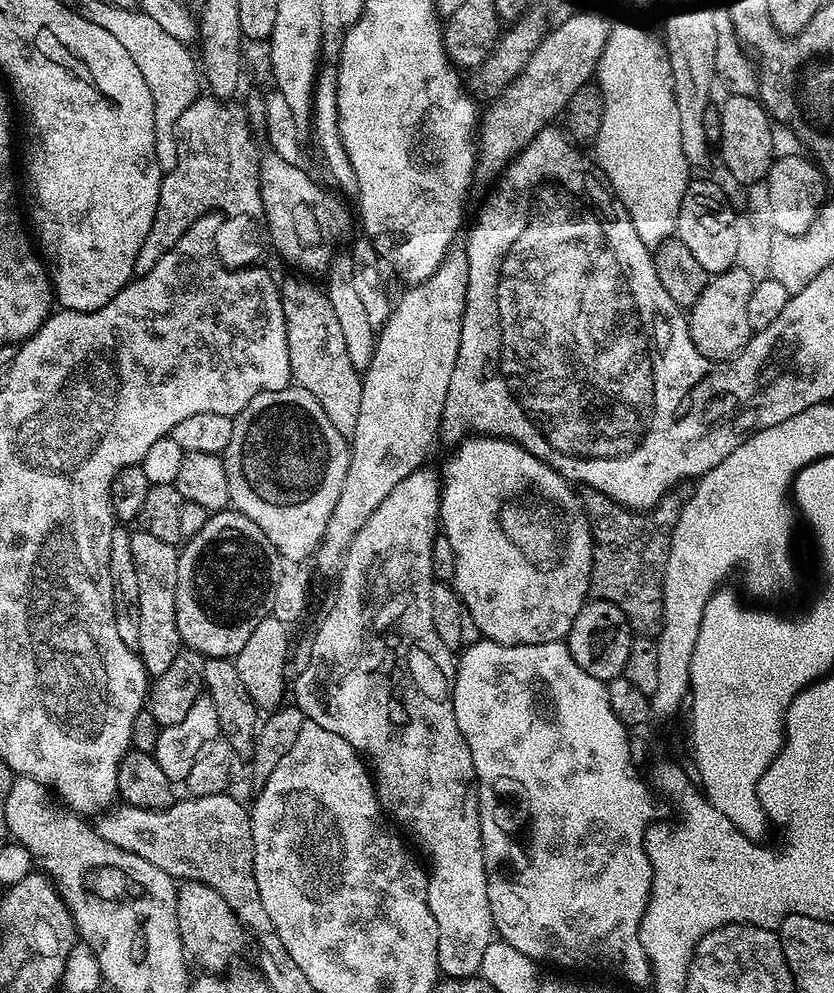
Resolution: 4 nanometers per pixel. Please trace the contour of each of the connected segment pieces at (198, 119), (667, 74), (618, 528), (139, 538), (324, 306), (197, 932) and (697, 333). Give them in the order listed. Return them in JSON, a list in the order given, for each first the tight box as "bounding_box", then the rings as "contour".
[{"bounding_box":[132,94,263,276],"contour":[[[211,94],[197,96],[190,106],[182,113],[176,123],[174,137],[174,155],[176,165],[169,172],[163,173],[160,181],[160,197],[158,210],[154,214],[154,226],[150,226],[150,234],[146,234],[146,242],[142,242],[142,250],[138,250],[138,258],[132,267],[136,276],[154,270],[154,262],[162,258],[170,249],[179,242],[182,234],[194,226],[198,218],[209,214],[230,215],[244,214],[249,218],[258,220],[263,217],[262,194],[260,193],[260,157],[261,149],[256,149],[252,141],[254,129],[248,123],[248,114],[239,103],[229,102],[224,98],[217,98]]]},{"bounding_box":[594,22,690,246],"contour":[[[632,22],[627,23],[612,24],[612,33],[608,36],[606,46],[602,50],[602,58],[596,67],[594,83],[604,99],[604,113],[602,126],[594,141],[594,160],[604,179],[615,192],[616,198],[630,214],[630,222],[634,222],[638,238],[642,238],[642,242],[649,246],[659,246],[665,240],[671,240],[676,236],[678,206],[682,204],[682,194],[686,194],[690,183],[690,165],[686,162],[686,154],[682,154],[682,130],[678,127],[674,78],[667,55],[662,51],[661,45],[659,48],[644,33],[647,31],[643,27]]]},{"bounding_box":[578,483,693,638],"contour":[[[681,483],[665,494],[650,510],[623,508],[606,494],[593,488],[581,487],[578,495],[584,513],[588,515],[588,525],[592,528],[592,573],[590,574],[589,593],[595,599],[614,602],[626,614],[633,633],[644,638],[655,638],[660,635],[660,627],[664,621],[664,571],[668,561],[670,542],[674,534],[674,526],[678,526],[678,518],[692,497],[693,485]]]},{"bounding_box":[130,530,182,678],"contour":[[[143,530],[131,533],[130,550],[133,552],[134,566],[138,576],[138,633],[139,643],[136,652],[143,662],[149,677],[155,678],[163,674],[182,654],[178,622],[176,621],[176,587],[178,586],[177,545],[162,542],[162,538],[154,538],[154,534]]]},{"bounding_box":[280,279,362,438],"contour":[[[311,279],[288,280],[280,284],[280,301],[286,318],[286,342],[290,350],[290,370],[295,387],[314,394],[318,406],[326,410],[326,418],[346,438],[351,437],[354,426],[358,426],[358,410],[362,406],[362,372],[350,362],[350,354],[346,354],[346,341],[338,318],[334,315],[334,306],[330,306],[330,298],[323,287],[311,284]]]},{"bounding_box":[176,880,246,974],"contour":[[[185,880],[176,889],[178,894],[178,934],[182,938],[185,953],[208,974],[223,974],[237,963],[244,952],[246,929],[230,910],[226,898],[218,890],[210,890],[197,880]]]},{"bounding_box":[687,266,754,360],"contour":[[[734,266],[725,272],[717,272],[709,279],[706,290],[698,294],[698,302],[687,309],[688,329],[694,346],[711,360],[729,360],[741,352],[752,336],[749,303],[754,276],[741,266]]]}]

